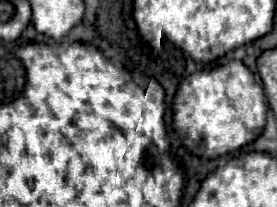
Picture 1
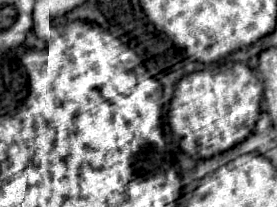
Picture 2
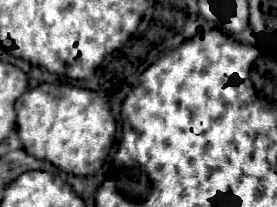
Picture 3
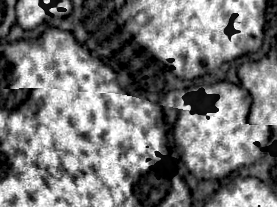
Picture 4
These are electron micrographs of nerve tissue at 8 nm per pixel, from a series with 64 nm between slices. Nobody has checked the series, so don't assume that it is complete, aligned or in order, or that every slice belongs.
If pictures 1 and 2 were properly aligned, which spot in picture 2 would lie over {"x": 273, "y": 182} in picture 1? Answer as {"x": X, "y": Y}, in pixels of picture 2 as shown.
{"x": 269, "y": 181}

